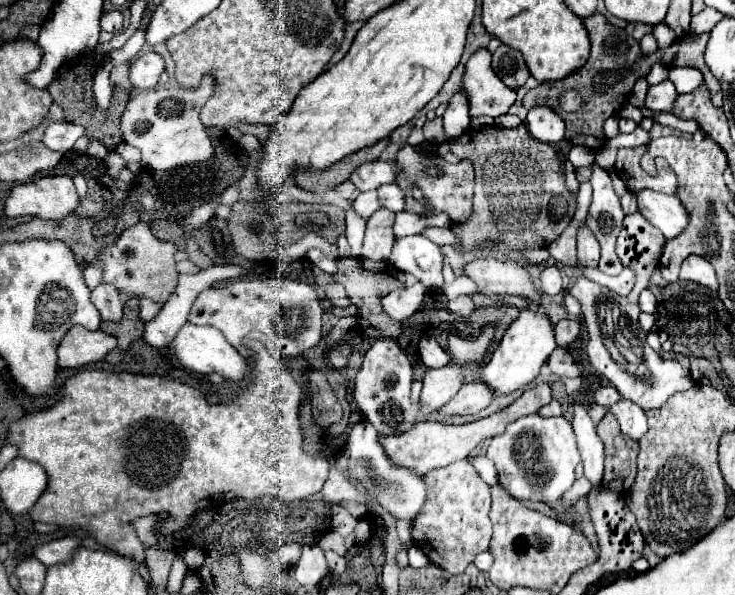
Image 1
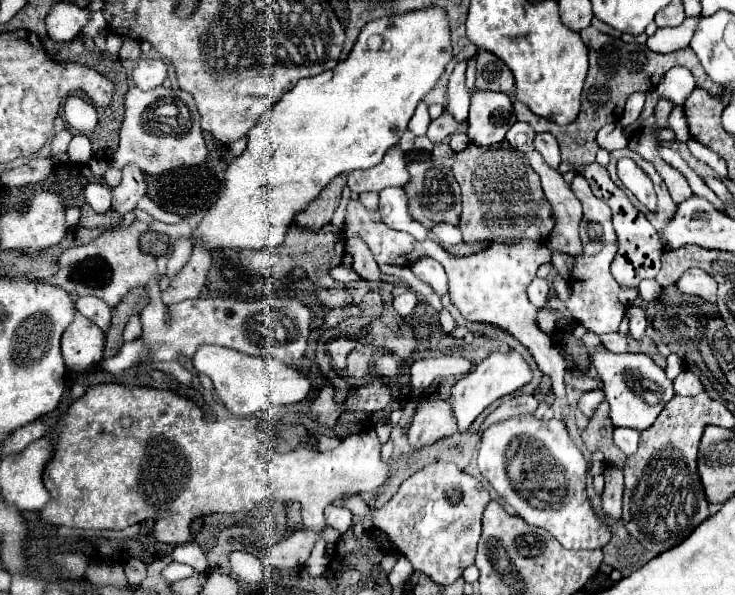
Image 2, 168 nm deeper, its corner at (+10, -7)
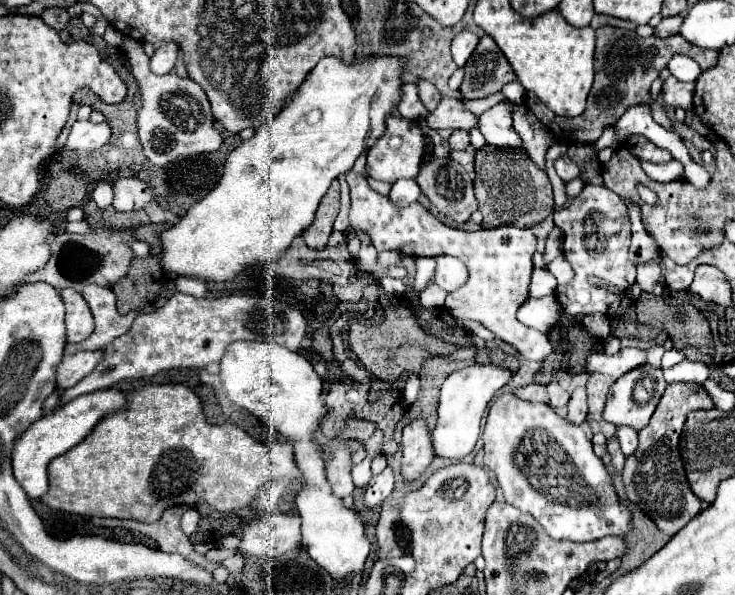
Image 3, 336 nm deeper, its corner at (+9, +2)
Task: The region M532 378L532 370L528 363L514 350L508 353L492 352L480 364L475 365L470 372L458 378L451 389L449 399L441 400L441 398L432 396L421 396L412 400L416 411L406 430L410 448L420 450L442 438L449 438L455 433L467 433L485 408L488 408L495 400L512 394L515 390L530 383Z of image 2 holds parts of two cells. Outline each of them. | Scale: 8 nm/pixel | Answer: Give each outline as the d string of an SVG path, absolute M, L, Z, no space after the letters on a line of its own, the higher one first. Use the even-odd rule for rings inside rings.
M514 350L508 353L492 352L489 354L470 372L459 377L451 389L449 405L451 405L453 419L457 423L457 433L467 433L485 408L488 408L495 400L512 394L515 390L530 383L532 378L532 370L528 363Z
M421 396L412 401L416 411L406 430L412 450L420 450L457 433L457 423L453 419L449 399Z

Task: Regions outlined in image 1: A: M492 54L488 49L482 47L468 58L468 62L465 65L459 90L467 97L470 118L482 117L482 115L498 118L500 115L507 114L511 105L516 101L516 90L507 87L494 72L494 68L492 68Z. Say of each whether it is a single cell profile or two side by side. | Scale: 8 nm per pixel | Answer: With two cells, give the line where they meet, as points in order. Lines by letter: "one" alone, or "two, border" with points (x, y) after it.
A: one

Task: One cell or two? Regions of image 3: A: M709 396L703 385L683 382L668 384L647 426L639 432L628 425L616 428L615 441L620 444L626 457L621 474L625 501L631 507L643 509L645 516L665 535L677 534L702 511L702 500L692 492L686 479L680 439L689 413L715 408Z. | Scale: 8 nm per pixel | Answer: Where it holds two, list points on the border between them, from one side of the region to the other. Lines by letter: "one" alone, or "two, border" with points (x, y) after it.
A: two, border (638, 432), (637, 446), (626, 458)

